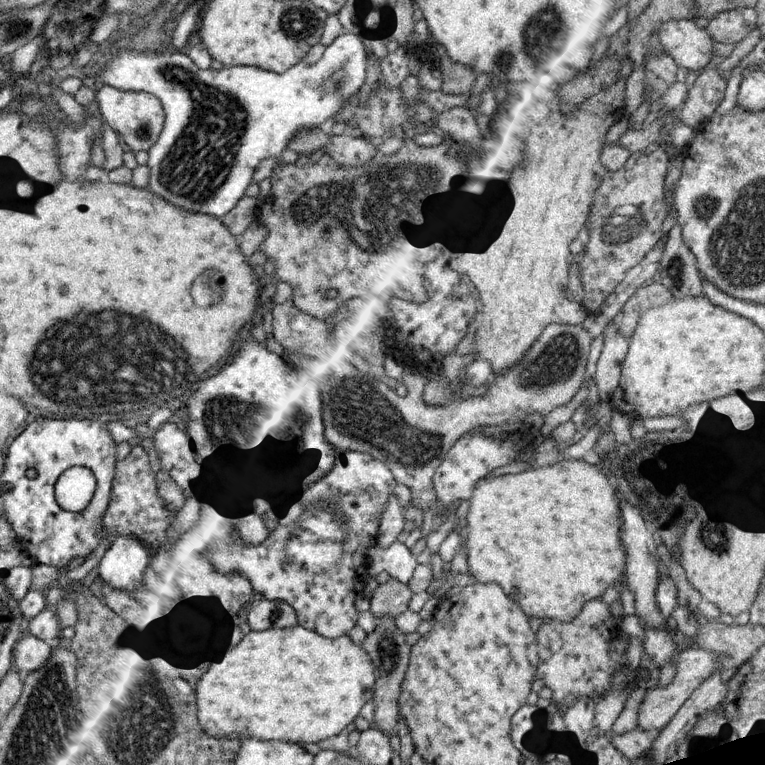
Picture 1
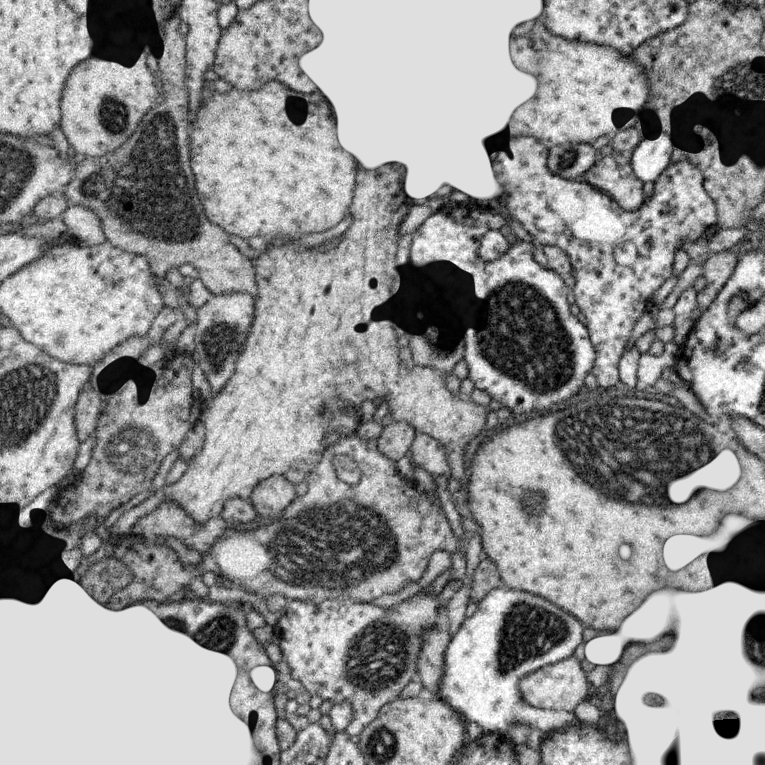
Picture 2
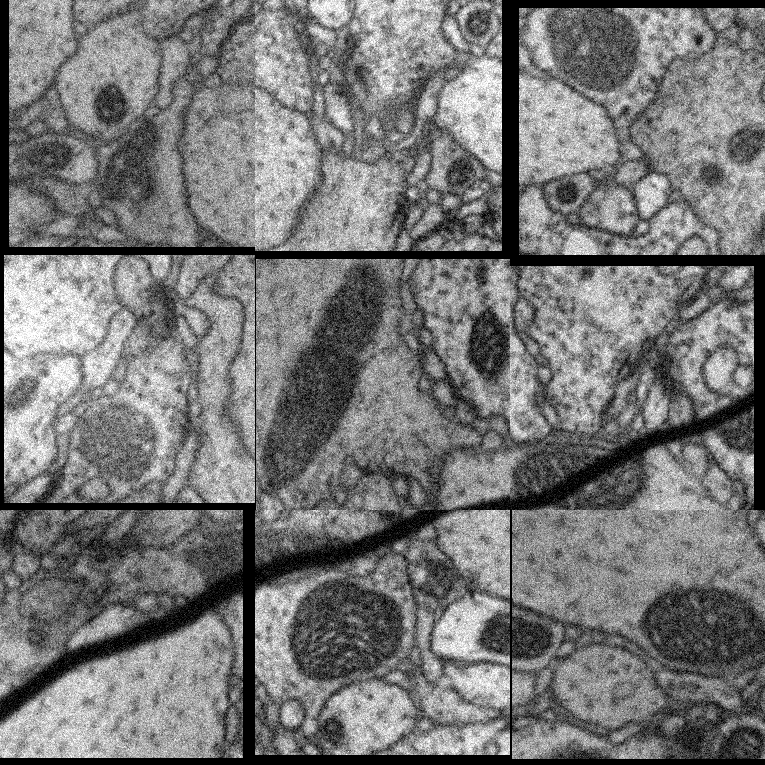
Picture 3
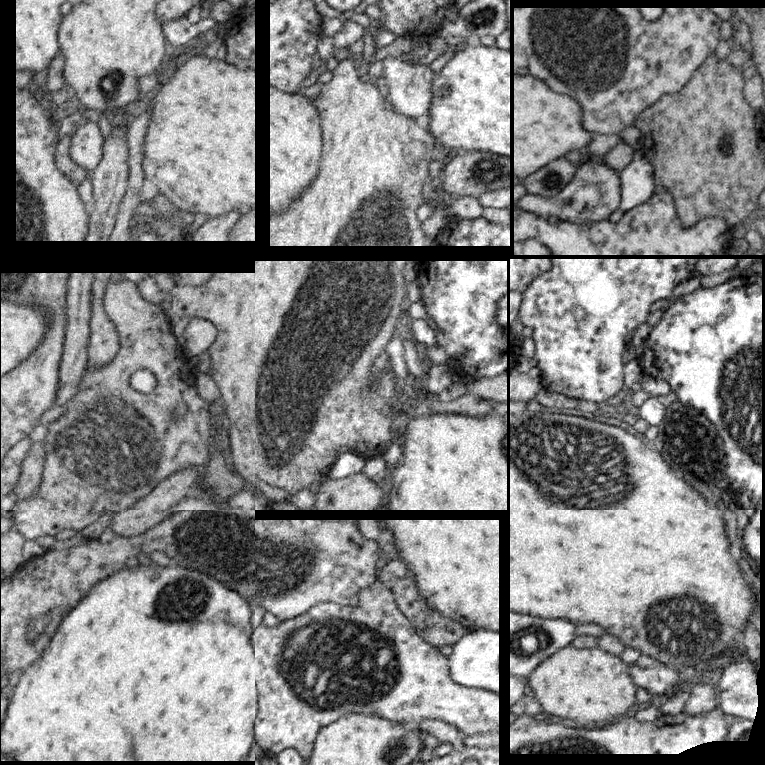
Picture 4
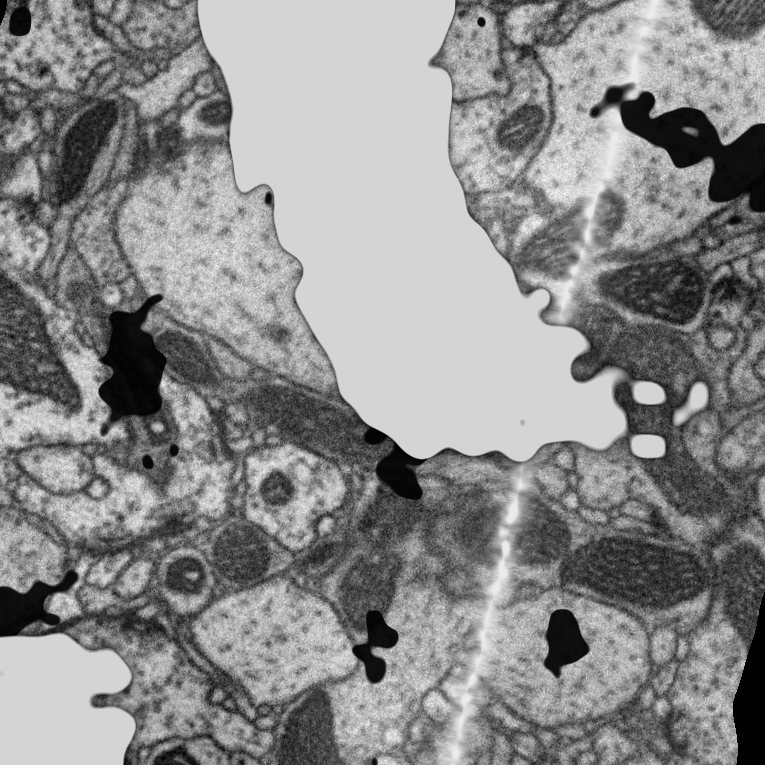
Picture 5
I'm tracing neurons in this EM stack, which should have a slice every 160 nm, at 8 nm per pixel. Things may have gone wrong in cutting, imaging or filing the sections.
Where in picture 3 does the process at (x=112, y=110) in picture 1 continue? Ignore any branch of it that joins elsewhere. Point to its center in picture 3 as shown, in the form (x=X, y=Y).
(x=493, y=686)

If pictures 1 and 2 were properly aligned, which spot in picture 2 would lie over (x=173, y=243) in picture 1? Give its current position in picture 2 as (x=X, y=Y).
(x=564, y=558)

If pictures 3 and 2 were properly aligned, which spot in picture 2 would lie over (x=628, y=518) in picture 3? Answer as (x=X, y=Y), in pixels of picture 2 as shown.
(x=658, y=515)

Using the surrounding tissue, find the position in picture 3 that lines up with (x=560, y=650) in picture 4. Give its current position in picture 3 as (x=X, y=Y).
(x=562, y=644)

